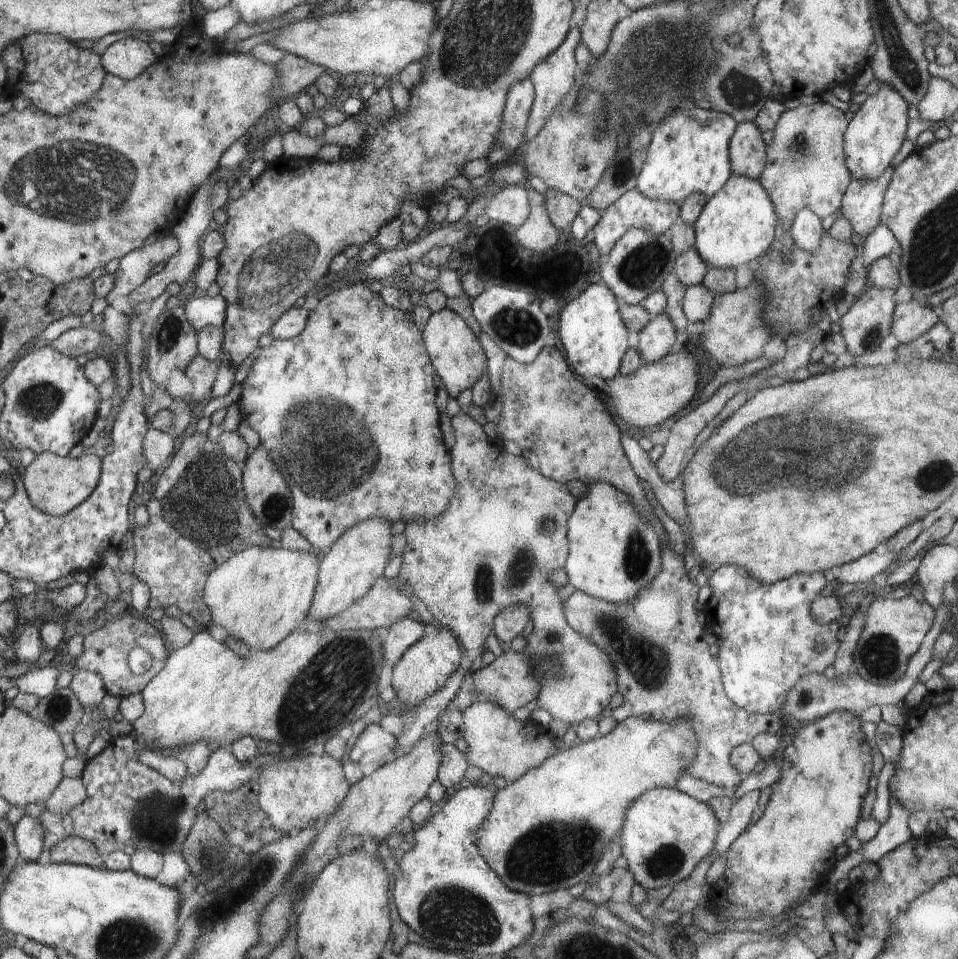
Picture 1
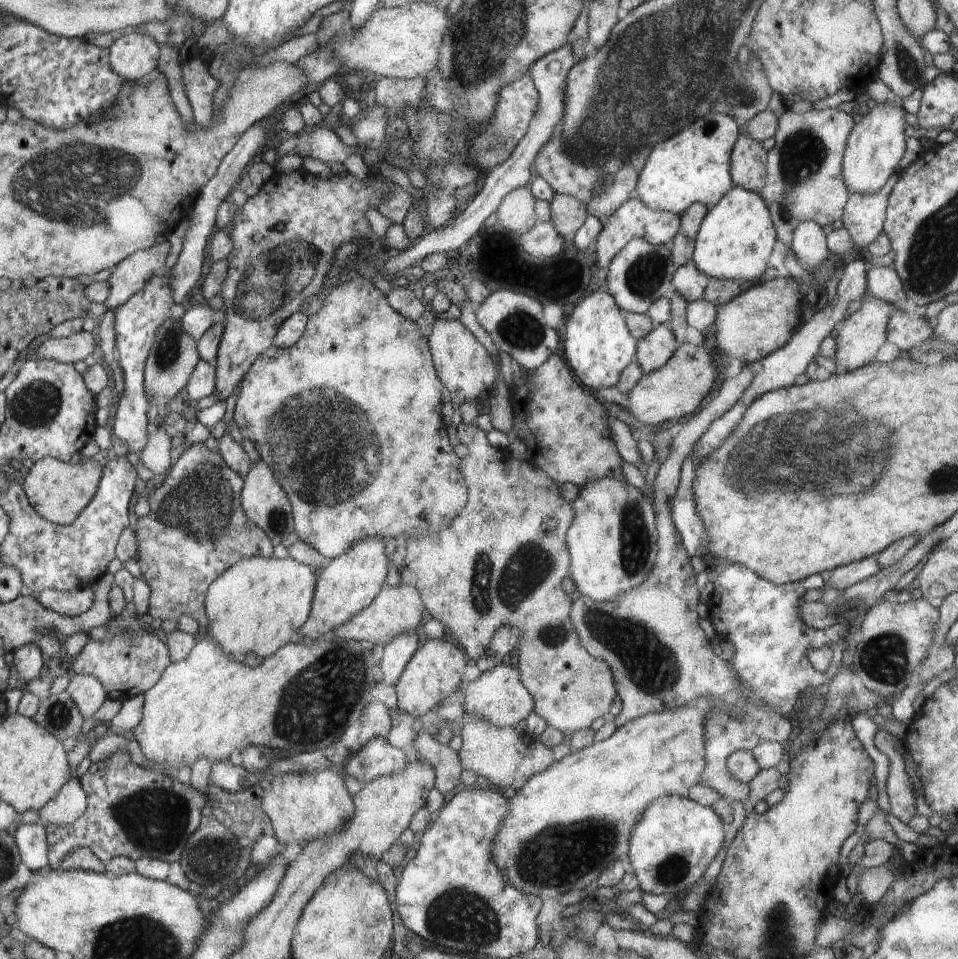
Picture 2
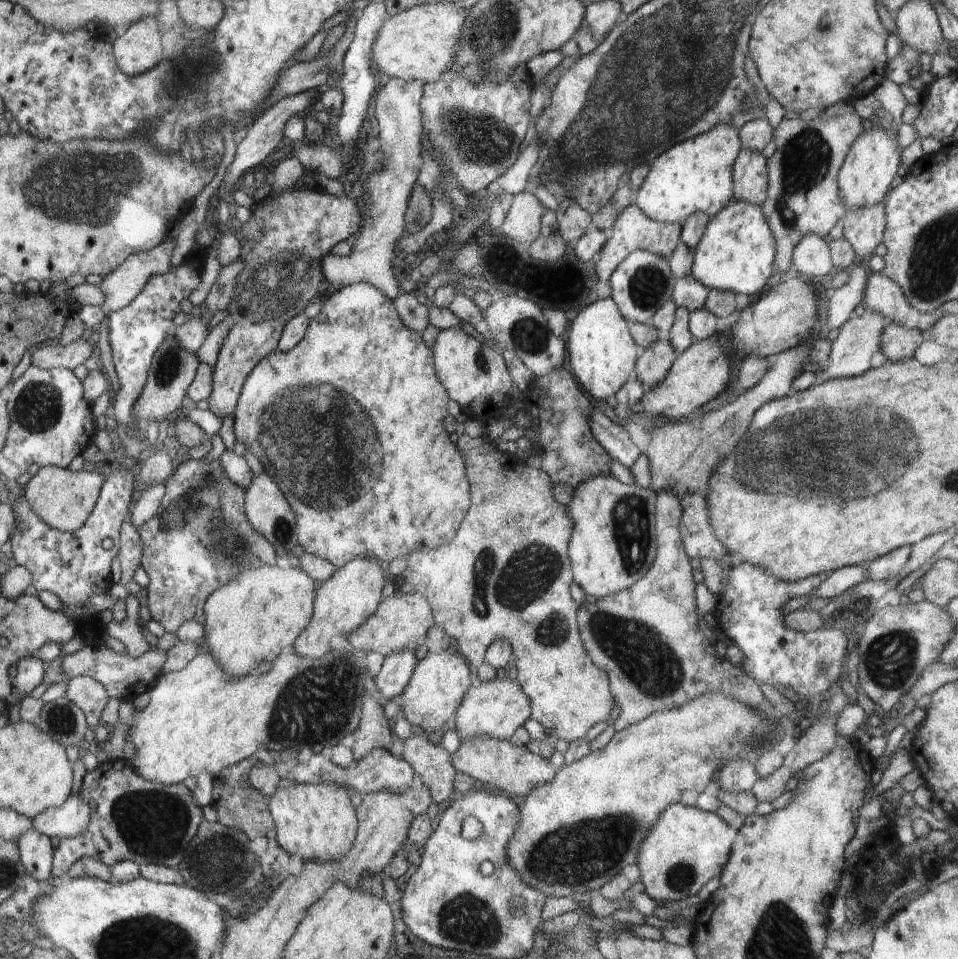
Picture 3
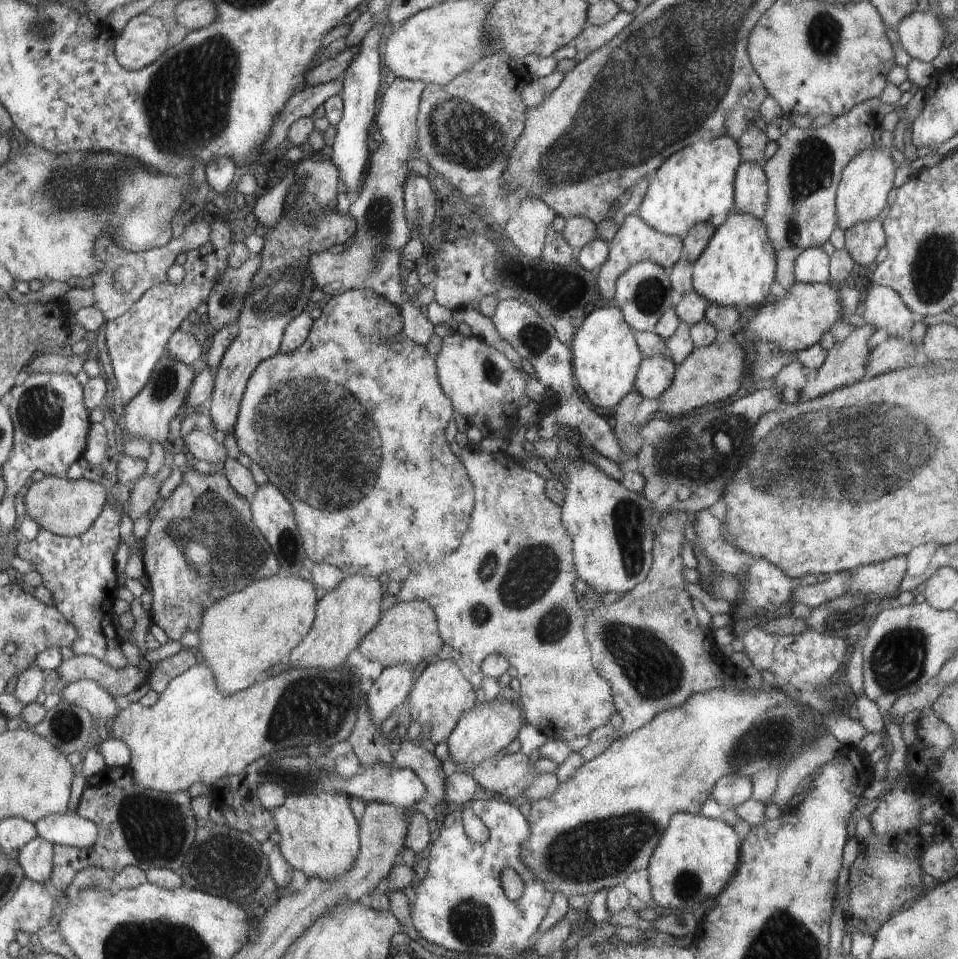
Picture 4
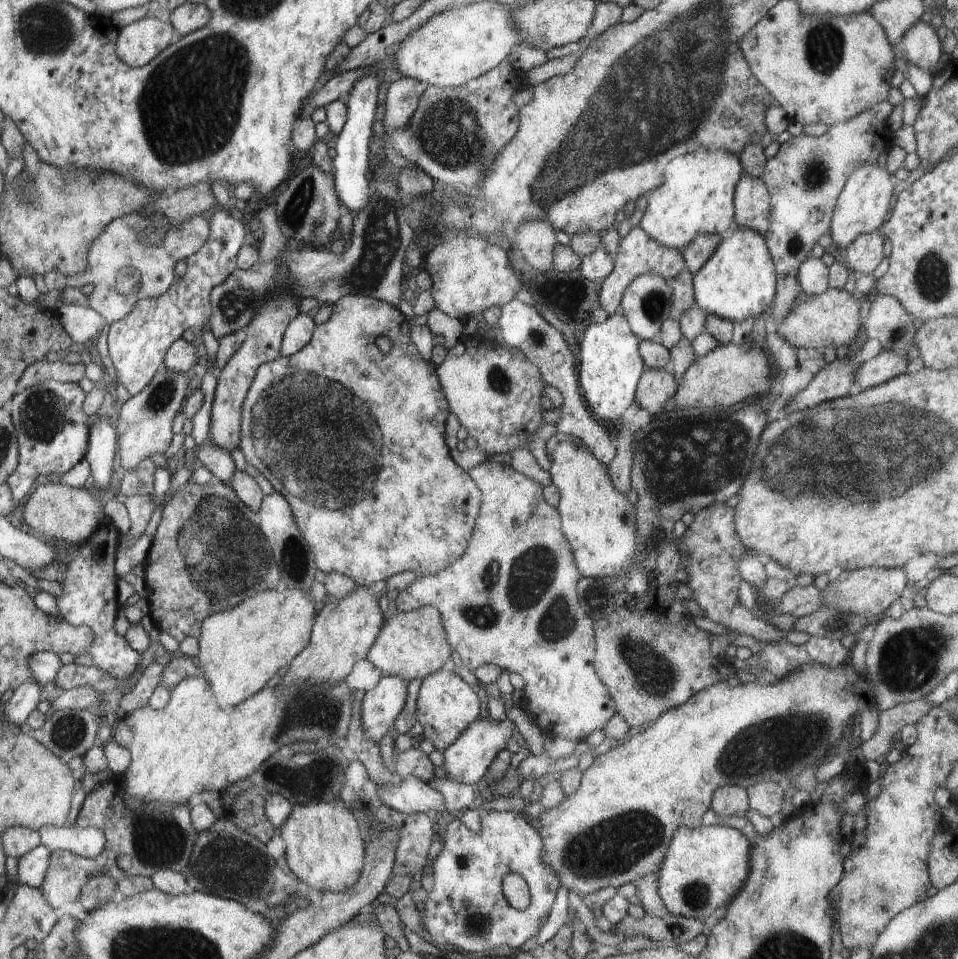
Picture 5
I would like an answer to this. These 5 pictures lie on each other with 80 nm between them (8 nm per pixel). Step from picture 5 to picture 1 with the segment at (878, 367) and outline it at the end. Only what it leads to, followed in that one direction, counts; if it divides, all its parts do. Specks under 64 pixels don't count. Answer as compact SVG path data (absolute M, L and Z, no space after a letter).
M912 300L907 304L895 306L891 332L899 343L908 345L926 334L940 318L929 306L918 306L918 301Z

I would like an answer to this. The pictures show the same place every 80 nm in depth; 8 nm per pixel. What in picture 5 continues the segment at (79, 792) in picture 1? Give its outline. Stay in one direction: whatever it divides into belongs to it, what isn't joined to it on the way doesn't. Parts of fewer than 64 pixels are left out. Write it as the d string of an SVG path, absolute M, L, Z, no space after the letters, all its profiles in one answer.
M74 824L71 828L54 825L43 826L38 830L41 844L51 853L70 851L78 857L96 859L105 847L104 833L96 827L80 827Z

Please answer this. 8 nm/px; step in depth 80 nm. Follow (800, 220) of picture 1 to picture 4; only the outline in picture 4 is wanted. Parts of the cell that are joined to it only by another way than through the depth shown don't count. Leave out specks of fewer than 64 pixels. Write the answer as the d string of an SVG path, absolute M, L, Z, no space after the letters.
M820 247L804 251L796 262L795 276L796 282L830 283L829 256Z

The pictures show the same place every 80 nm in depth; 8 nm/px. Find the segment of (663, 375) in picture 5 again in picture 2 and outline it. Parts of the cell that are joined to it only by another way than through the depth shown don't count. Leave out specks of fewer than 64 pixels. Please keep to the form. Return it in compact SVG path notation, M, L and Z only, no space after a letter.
M656 325L655 329L638 343L637 361L643 370L643 374L649 375L662 368L670 360L678 345L679 342L676 341L672 331L668 330L664 325Z

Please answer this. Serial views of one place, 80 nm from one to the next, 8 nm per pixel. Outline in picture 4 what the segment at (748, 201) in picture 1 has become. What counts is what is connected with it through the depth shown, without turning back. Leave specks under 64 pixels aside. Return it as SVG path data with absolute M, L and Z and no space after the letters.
M734 210L726 223L721 227L716 227L714 236L692 268L694 292L707 300L709 304L735 307L738 312L741 312L740 309L748 308L748 306L764 306L766 296L770 294L770 286L774 282L774 270L777 270L776 250L769 240L768 230L763 221Z

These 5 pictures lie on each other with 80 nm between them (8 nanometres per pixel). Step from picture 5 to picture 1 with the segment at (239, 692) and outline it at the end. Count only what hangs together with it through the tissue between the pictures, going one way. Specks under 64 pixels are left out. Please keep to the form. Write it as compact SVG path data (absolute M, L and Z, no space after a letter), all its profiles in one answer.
M248 547L210 572L204 590L205 603L212 610L214 625L218 624L226 634L239 639L250 649L268 652L290 633L305 630L313 621L309 614L318 589L319 570L320 557L313 553L300 553L284 547Z

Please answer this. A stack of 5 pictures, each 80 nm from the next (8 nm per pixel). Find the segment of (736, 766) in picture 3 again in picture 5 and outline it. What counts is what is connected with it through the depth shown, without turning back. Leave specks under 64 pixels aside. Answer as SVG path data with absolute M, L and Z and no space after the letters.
M726 785L713 792L711 809L723 820L728 817L744 817L749 812L749 798L746 789Z

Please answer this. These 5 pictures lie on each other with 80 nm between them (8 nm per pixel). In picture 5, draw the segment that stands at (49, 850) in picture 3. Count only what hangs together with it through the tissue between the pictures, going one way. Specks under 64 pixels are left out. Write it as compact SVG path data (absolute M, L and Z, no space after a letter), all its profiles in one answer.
M42 844L19 858L19 883L38 889L43 883L51 852Z

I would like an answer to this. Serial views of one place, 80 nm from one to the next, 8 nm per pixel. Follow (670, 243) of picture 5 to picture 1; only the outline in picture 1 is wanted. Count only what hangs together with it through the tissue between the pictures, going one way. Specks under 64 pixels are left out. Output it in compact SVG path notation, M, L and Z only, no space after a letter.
M704 105L676 109L652 131L650 148L647 148L635 188L652 200L670 201L678 206L682 206L685 200L694 193L703 194L708 199L714 196L732 176L729 142L734 132L737 131L737 125L733 117Z

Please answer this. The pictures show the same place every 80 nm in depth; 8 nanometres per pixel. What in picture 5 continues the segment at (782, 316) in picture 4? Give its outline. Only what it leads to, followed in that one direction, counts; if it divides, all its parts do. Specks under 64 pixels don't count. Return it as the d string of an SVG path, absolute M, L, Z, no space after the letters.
M829 289L821 295L807 295L802 292L797 296L797 303L791 310L791 313L785 317L776 328L779 333L785 337L786 341L789 341L791 345L797 349L816 349L823 351L827 346L831 346L835 350L840 346L846 346L846 344L855 345L859 338L858 329L861 327L862 322L860 320L860 307L862 305L862 299L857 295L851 295L845 289Z

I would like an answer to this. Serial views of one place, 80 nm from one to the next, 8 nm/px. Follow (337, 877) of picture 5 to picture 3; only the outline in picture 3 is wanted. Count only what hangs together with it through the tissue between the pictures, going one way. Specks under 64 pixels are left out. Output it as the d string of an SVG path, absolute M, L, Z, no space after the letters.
M285 783L282 788L276 791L269 799L269 811L271 812L273 823L276 828L276 840L278 844L289 854L300 854L303 862L319 859L330 863L331 861L339 861L353 847L356 836L356 828L360 824L356 824L356 812L350 804L350 798L346 794L344 788L326 783L310 784L310 783Z

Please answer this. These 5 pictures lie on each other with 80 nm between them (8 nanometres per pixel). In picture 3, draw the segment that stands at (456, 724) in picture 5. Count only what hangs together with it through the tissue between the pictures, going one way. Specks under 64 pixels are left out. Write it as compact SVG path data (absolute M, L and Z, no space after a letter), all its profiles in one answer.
M427 646L422 652L422 658L415 666L400 696L403 708L403 715L410 726L420 726L425 733L438 732L442 725L450 720L450 716L456 712L465 699L465 694L470 688L470 674L466 668L466 662L452 654L452 650L442 650L437 646Z

